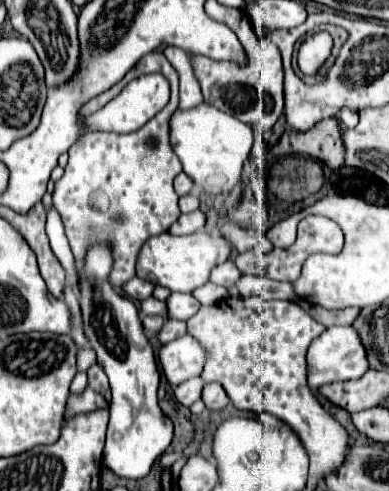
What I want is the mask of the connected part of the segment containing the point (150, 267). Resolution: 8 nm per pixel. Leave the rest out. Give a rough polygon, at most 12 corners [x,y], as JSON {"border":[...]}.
{"border":[[220,232],[158,234],[138,256],[138,276],[192,292],[230,260]]}

